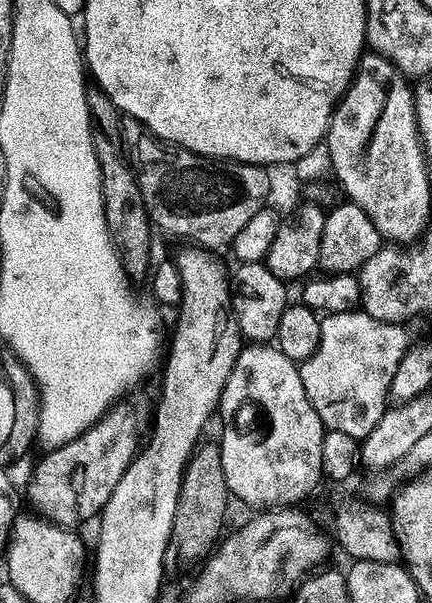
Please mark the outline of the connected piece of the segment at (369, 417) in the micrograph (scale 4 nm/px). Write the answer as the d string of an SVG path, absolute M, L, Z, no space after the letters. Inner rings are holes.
M364 311L330 313L324 318L317 350L300 362L299 368L303 391L307 391L307 399L311 399L311 407L315 407L326 430L343 431L343 435L364 439L376 427L390 404L390 389L395 371L405 352L411 348L409 333L405 329L408 328L404 324L380 321Z

